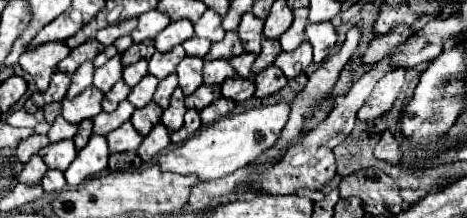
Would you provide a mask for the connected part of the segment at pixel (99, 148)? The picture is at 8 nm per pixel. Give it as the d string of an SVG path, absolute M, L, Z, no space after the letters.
M92 135L88 145L76 155L72 165L66 169L66 181L70 187L78 187L86 179L98 175L100 171L106 169L108 165L108 145L106 137L102 135Z

